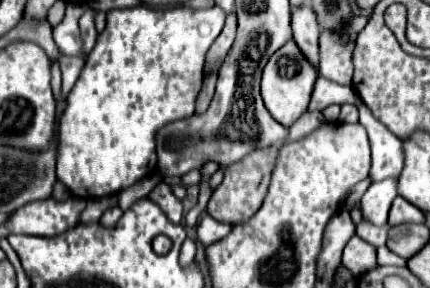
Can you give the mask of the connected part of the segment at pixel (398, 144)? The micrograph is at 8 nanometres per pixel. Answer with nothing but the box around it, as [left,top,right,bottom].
[356,98,404,182]

